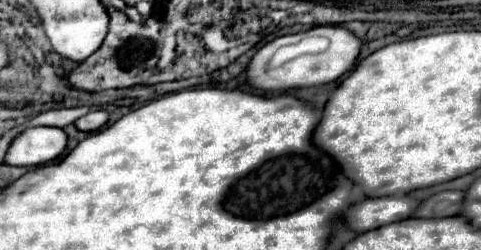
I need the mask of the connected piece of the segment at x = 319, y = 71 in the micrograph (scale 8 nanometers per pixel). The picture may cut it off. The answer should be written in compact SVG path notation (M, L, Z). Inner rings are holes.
M317 26L317 28L311 28L307 32L299 32L299 34L291 34L291 36L279 36L271 42L267 42L261 50L255 52L255 56L249 60L247 64L247 84L251 88L257 88L257 90L263 90L263 92L287 92L287 90L297 90L297 88L311 88L311 86L321 86L321 84L327 84L327 82L333 82L337 80L339 76L343 76L355 62L355 58L359 56L359 50L361 50L361 40L345 30L345 28L339 28L339 26ZM305 36L323 36L329 40L329 48L323 52L323 54L317 54L317 56L301 56L301 58L295 58L279 68L273 68L273 70L265 70L265 64L269 62L269 58L273 56L273 52L285 44L291 44L291 38L305 38Z

